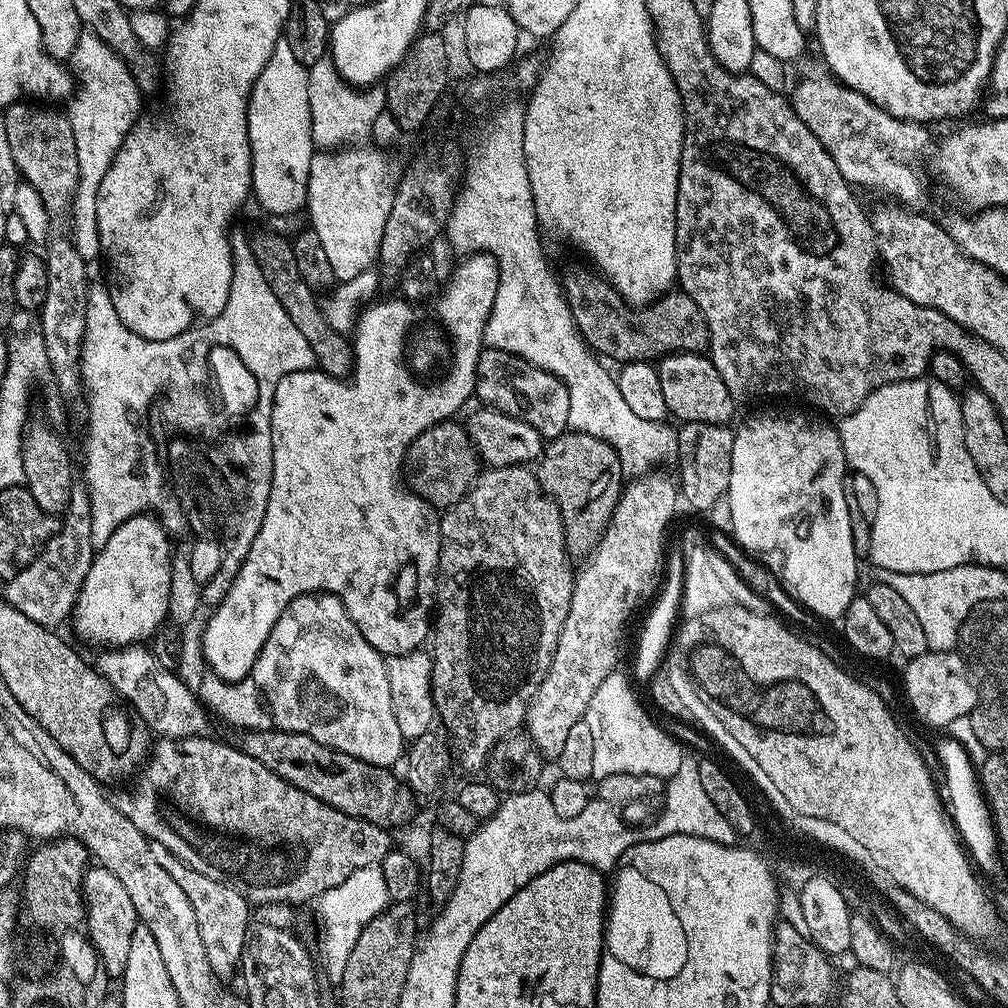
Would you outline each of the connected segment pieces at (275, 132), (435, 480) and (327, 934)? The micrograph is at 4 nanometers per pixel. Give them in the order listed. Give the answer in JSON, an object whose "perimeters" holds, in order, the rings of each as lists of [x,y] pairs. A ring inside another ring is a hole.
{"perimeters":[[[[278,58],[268,62],[252,87],[248,100],[247,128],[251,142],[252,193],[255,200],[270,214],[286,216],[307,205],[310,164],[316,155],[313,126],[310,118],[309,78],[307,70],[298,66],[290,72],[280,72]]],[[[455,419],[430,426],[406,450],[402,479],[415,496],[421,496],[437,510],[447,510],[466,495],[482,471],[482,461],[476,455],[468,437],[468,429]]],[[[378,866],[356,870],[334,890],[326,891],[319,897],[320,916],[324,924],[324,966],[332,985],[340,984],[342,971],[346,968],[351,951],[354,950],[354,943],[358,942],[358,935],[374,917],[385,911],[389,903],[386,882]]]]}

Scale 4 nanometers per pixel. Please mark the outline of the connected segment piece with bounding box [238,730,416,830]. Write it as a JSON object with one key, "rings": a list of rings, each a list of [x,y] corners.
{"rings":[[[269,730],[241,731],[239,736],[240,749],[250,754],[250,758],[258,758],[258,762],[262,762],[266,770],[274,770],[274,774],[278,774],[298,790],[326,802],[348,816],[358,816],[380,828],[395,830],[410,823],[416,812],[413,789],[401,777],[400,781],[395,776],[395,771],[367,764],[350,754],[342,754],[342,750],[334,750],[322,742],[314,742],[314,738],[306,734]]]}

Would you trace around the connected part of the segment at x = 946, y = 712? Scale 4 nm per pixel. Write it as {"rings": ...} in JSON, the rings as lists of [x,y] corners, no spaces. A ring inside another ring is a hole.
{"rings":[[[929,650],[903,666],[904,692],[908,695],[908,704],[926,723],[944,730],[950,722],[954,722],[954,718],[969,715],[976,707],[978,684],[970,671],[969,661],[959,651]]]}

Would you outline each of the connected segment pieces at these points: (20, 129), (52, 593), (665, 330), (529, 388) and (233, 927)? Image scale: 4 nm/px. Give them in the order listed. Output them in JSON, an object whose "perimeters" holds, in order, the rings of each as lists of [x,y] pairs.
{"perimeters":[[[[17,102],[15,104],[8,105],[3,109],[2,118],[6,122],[6,138],[10,141],[10,154],[14,158],[16,163],[16,171],[22,177],[23,183],[34,186],[34,190],[42,198],[45,210],[50,214],[56,214],[56,212],[67,213],[72,207],[72,199],[76,197],[76,187],[79,182],[79,170],[78,170],[78,150],[75,148],[74,142],[74,130],[70,126],[67,115],[63,111],[55,112],[52,108],[39,108],[39,103],[36,102]]],[[[73,483],[68,508],[59,523],[60,529],[45,542],[37,557],[7,581],[2,592],[3,599],[14,606],[14,610],[50,629],[55,629],[60,626],[56,624],[63,620],[65,623],[71,617],[82,582],[86,582],[86,574],[92,565],[92,515],[88,490],[83,483]]],[[[572,268],[562,276],[562,291],[576,329],[593,353],[619,362],[656,362],[676,352],[707,353],[706,318],[683,290],[666,292],[652,304],[633,306],[603,276],[588,268]]],[[[485,347],[476,367],[475,399],[481,405],[497,408],[538,430],[538,434],[550,441],[569,431],[570,394],[557,376],[518,358],[509,352]]],[[[151,842],[150,854],[154,854],[158,866],[162,866],[162,870],[166,870],[170,878],[174,878],[178,886],[182,886],[186,898],[190,898],[194,914],[198,918],[198,934],[202,934],[202,942],[206,946],[206,958],[210,958],[210,966],[217,977],[224,978],[236,963],[236,967],[241,963],[246,952],[246,941],[250,931],[248,901],[237,888],[214,878],[206,878],[206,874],[198,874],[198,870],[183,864],[178,857],[170,854],[170,850],[166,850],[166,846],[162,846],[162,842]]]]}

